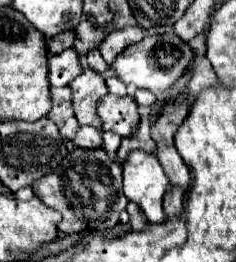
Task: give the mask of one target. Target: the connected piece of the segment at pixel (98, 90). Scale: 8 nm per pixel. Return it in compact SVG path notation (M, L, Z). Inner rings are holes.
M82 68L82 74L68 84L72 90L72 104L74 104L74 114L80 124L88 124L98 128L100 118L96 114L96 102L108 94L108 88L104 84L104 78L94 72L92 68Z

